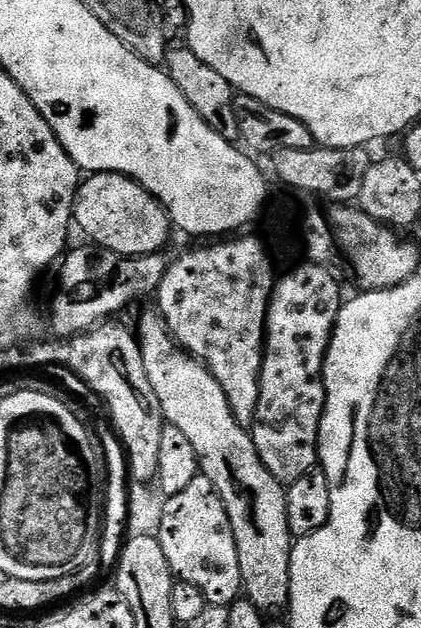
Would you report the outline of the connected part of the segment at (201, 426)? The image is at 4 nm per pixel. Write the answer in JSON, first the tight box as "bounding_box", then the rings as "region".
{"bounding_box":[135,312,293,612],"region":[[[156,312],[143,315],[141,323],[135,326],[135,333],[141,344],[143,368],[147,372],[147,380],[151,380],[151,388],[155,388],[155,396],[159,396],[162,416],[168,425],[180,428],[187,435],[188,442],[195,447],[195,456],[201,465],[201,474],[207,480],[211,480],[215,492],[227,508],[227,516],[235,532],[235,544],[239,548],[239,572],[244,597],[263,612],[284,611],[289,605],[291,592],[291,552],[293,551],[287,520],[286,487],[277,482],[275,476],[267,472],[263,460],[259,460],[259,452],[253,443],[252,433],[235,420],[231,412],[231,404],[227,404],[227,396],[223,388],[219,388],[215,376],[200,360],[188,354],[182,346],[177,345],[173,334],[162,321],[161,315]]]}

